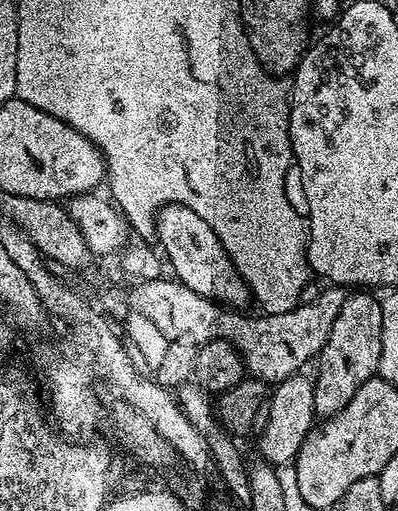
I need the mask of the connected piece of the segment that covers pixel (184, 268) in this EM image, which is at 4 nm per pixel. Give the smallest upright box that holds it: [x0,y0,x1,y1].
[155,204,251,310]

